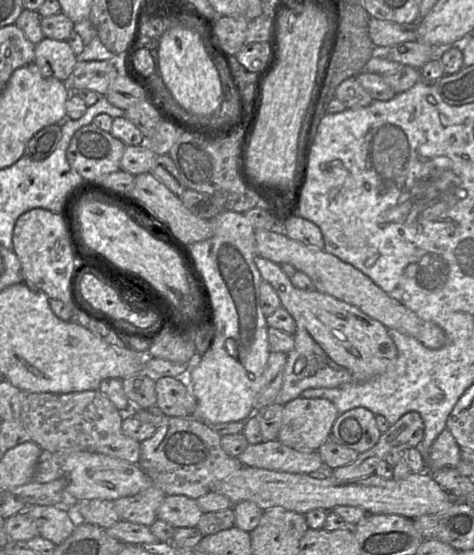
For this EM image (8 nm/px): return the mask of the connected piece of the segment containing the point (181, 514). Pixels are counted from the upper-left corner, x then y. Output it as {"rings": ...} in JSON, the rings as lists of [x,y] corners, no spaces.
{"rings":[[[184,495],[165,496],[158,509],[158,519],[175,529],[196,527],[202,514],[196,500]]]}

